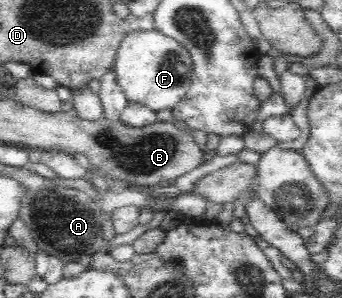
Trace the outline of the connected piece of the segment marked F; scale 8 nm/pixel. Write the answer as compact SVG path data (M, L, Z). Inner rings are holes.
M155 28L128 32L121 40L113 64L128 99L119 118L131 127L157 123L156 111L174 108L189 91L194 67L189 51Z

